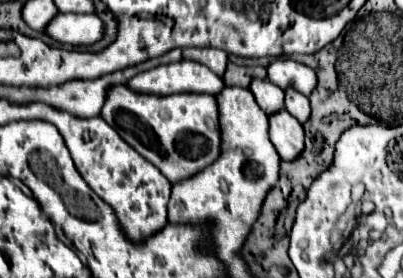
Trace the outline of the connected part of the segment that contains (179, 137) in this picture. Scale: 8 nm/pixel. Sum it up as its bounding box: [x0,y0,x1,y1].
[102,86,220,184]

